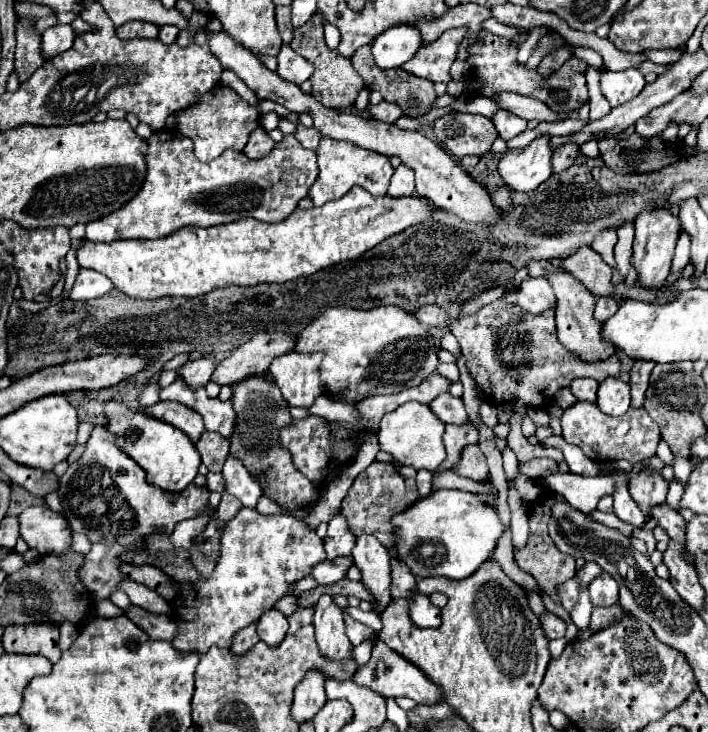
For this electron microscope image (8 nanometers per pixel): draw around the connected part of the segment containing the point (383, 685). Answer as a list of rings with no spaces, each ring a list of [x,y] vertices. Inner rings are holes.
[[[377,640],[377,644],[373,646],[371,652],[371,660],[361,666],[355,674],[355,682],[359,686],[367,686],[371,690],[375,690],[381,696],[407,696],[411,700],[415,700],[417,704],[435,704],[439,702],[439,696],[443,696],[439,692],[439,688],[435,688],[435,684],[431,684],[431,680],[427,680],[427,676],[423,676],[423,672],[419,672],[415,668],[415,664],[411,664],[409,660],[403,660],[397,652],[391,652],[391,648],[387,648],[387,644],[383,644],[381,640]]]

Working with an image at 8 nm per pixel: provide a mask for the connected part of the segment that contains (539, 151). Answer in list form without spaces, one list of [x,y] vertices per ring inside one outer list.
[[[541,134],[525,150],[509,150],[499,162],[499,174],[515,192],[531,192],[551,176],[551,136]]]

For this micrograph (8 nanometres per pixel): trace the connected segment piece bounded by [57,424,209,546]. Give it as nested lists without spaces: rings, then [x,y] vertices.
[[[101,424],[93,426],[93,432],[85,444],[83,456],[69,464],[67,472],[59,480],[59,500],[65,508],[71,530],[83,532],[91,542],[109,542],[123,546],[137,546],[151,532],[171,534],[175,524],[185,518],[195,518],[207,504],[209,492],[195,484],[189,484],[183,492],[163,492],[143,480],[143,470],[131,456],[127,456],[117,444],[115,436]]]

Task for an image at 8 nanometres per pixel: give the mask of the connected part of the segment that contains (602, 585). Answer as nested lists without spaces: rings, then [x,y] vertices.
[[[603,572],[601,576],[597,576],[589,586],[589,598],[593,606],[613,606],[619,600],[619,588],[615,584],[615,580]]]

